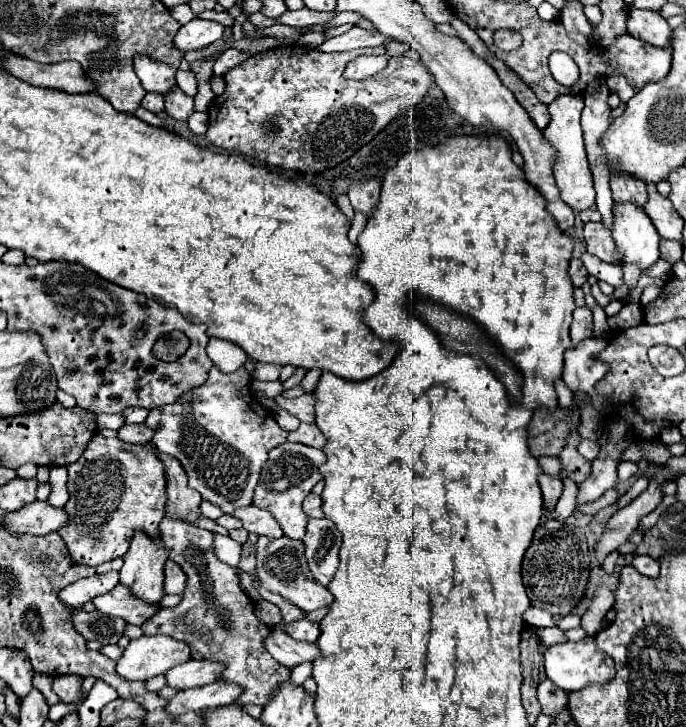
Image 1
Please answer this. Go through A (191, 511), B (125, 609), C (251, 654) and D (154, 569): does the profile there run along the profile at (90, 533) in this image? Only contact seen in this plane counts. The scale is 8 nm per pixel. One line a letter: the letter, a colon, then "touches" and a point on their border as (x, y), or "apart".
A: touches (165, 482)
B: apart
C: touches (158, 525)
D: touches (132, 538)

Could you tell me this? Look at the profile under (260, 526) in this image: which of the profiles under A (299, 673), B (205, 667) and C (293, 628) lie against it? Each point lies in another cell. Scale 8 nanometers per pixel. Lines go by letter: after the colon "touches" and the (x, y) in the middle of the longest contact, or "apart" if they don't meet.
A: apart
B: apart
C: apart

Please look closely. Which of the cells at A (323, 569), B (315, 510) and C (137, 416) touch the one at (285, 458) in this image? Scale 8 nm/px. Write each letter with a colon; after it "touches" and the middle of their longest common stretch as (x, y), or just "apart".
A: touches (305, 530)
B: touches (301, 506)
C: apart

